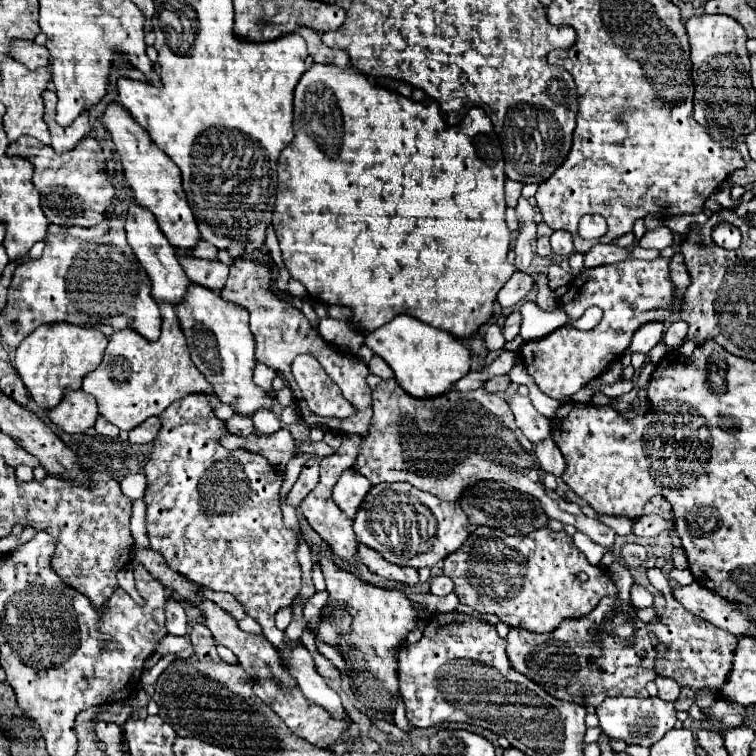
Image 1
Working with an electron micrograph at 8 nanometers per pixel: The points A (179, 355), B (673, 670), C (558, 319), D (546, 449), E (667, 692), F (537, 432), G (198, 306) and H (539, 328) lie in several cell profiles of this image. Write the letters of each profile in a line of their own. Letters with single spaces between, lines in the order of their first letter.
A
B
C H
D
E
F
G

